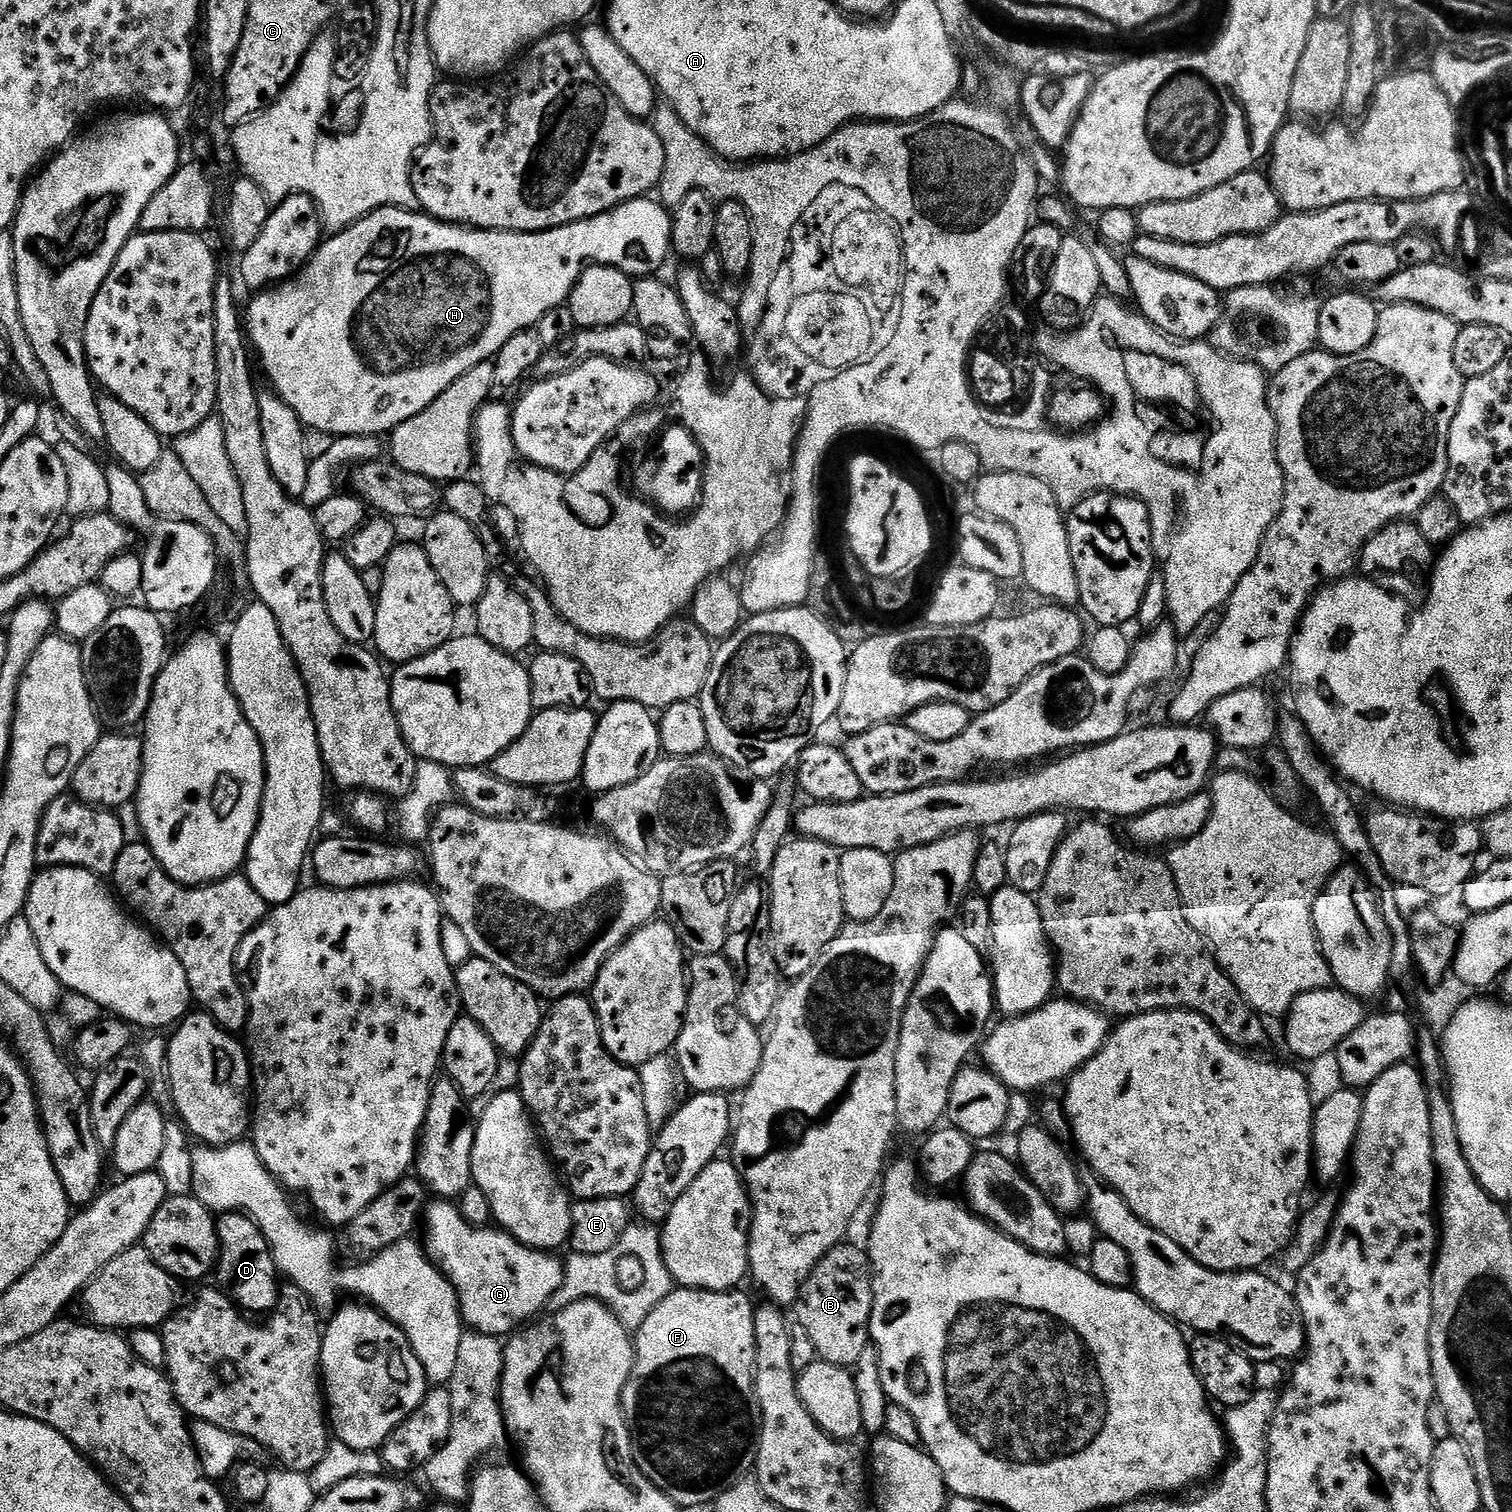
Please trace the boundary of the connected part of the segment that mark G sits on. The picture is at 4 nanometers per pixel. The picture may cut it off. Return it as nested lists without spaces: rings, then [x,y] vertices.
[[[443,1198],[433,1199],[425,1207],[422,1232],[423,1228],[422,1247],[454,1286],[461,1317],[471,1331],[501,1338],[515,1333],[525,1322],[545,1311],[544,1304],[546,1308],[546,1301],[564,1281],[565,1261],[556,1257],[559,1255],[527,1248],[496,1226],[476,1228],[462,1218],[455,1203]]]

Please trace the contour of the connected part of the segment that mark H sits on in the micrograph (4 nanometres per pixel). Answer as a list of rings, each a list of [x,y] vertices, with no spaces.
[[[656,198],[631,200],[589,220],[579,220],[545,232],[486,232],[459,224],[443,224],[420,210],[408,212],[404,208],[379,208],[346,230],[329,235],[295,276],[271,290],[257,291],[253,295],[256,297],[248,304],[248,310],[246,306],[246,336],[258,361],[259,371],[261,368],[265,378],[272,383],[269,384],[271,391],[294,409],[301,424],[318,432],[329,432],[334,437],[380,436],[391,433],[402,422],[414,418],[414,414],[426,410],[426,406],[430,406],[430,402],[434,402],[434,398],[445,392],[458,377],[466,374],[466,370],[495,358],[514,334],[535,329],[536,323],[550,314],[550,310],[567,305],[568,296],[589,265],[605,264],[633,278],[652,278],[659,273],[656,271],[667,262],[671,252],[672,218],[669,209]]]

